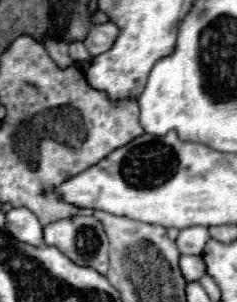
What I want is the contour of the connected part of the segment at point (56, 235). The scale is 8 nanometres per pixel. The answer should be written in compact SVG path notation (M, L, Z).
M72 215L56 223L48 223L44 227L44 243L58 247L64 255L68 255L68 259L78 265L94 267L102 275L108 271L108 237L102 223L94 215Z

